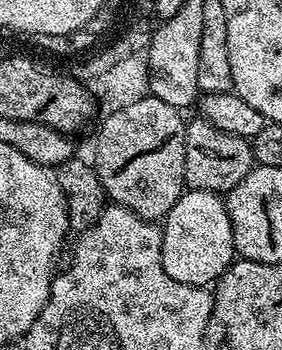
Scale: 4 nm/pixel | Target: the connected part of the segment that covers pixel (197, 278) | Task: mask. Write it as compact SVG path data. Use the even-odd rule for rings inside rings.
M186 190L162 221L162 266L174 282L190 286L215 285L234 263L236 247L228 205L215 192Z

